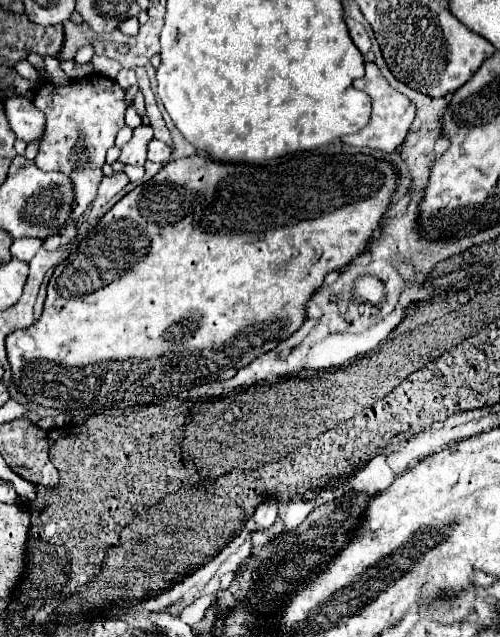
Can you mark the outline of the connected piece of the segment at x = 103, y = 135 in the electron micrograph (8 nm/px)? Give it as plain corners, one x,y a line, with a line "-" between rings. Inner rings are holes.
93,74
89,78
77,79
67,86
55,86
53,82
43,80
33,98
33,104
47,118
47,132
43,136
35,162
41,170
61,170
73,178
73,222
77,222
79,216
85,214
89,202
97,196
97,186
103,178
101,166
105,164
105,154
115,144
115,136
123,126
123,96
125,92
117,82

